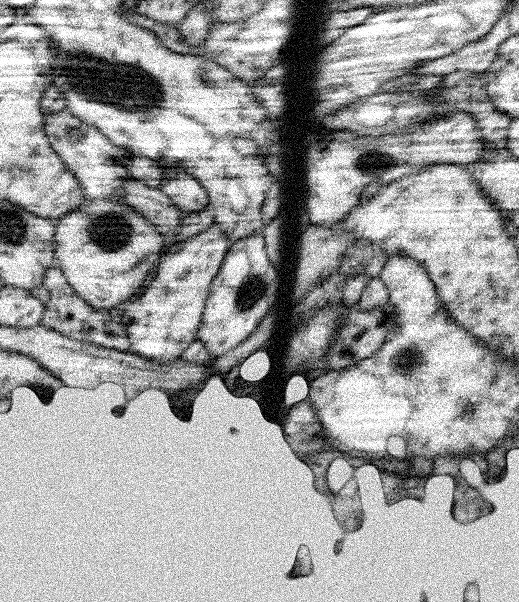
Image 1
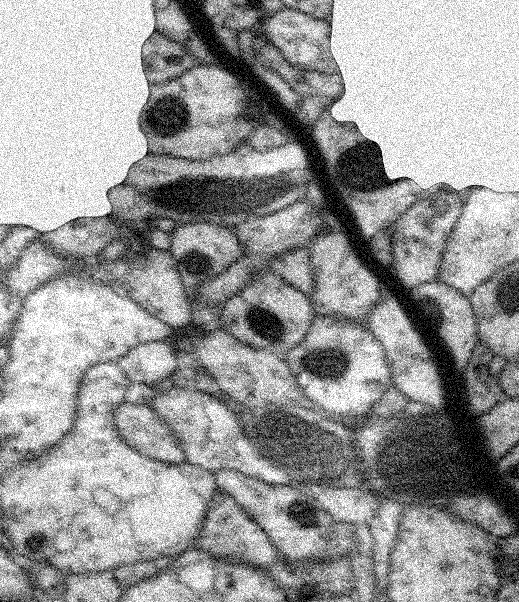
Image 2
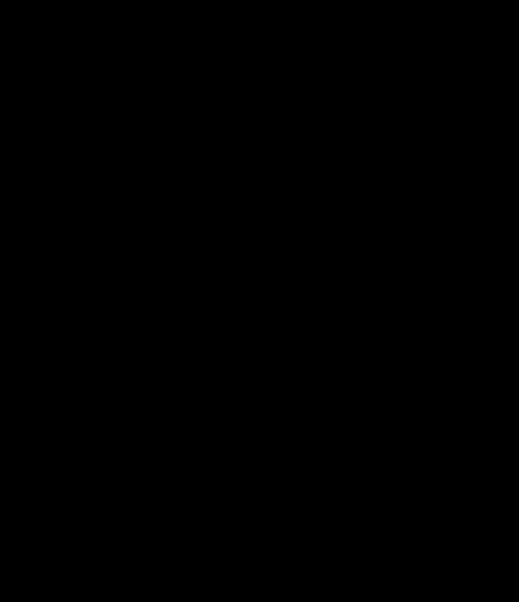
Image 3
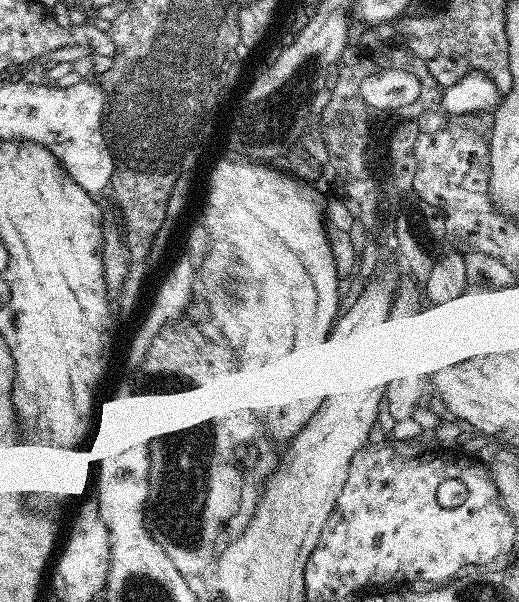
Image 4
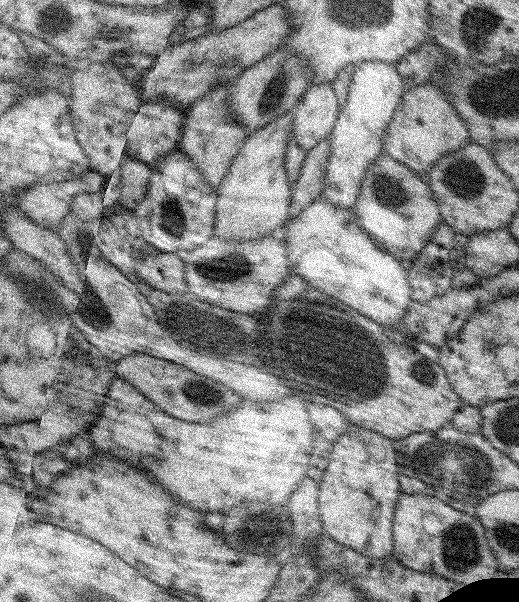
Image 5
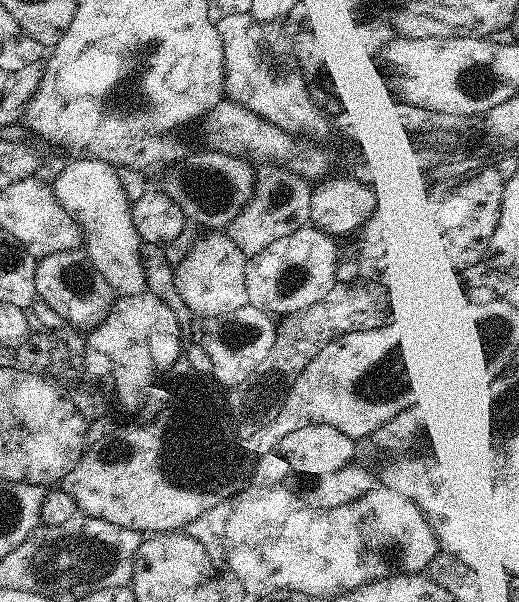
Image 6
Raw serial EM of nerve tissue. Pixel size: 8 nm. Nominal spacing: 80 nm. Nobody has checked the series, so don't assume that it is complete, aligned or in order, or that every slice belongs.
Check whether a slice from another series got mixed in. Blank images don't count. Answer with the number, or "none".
4

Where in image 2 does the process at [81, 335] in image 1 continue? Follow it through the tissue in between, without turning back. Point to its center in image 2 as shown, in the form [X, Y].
[474, 394]

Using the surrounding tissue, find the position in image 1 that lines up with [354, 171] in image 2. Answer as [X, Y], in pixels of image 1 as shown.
[144, 91]

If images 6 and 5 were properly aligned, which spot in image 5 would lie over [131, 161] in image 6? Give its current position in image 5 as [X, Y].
[349, 52]

